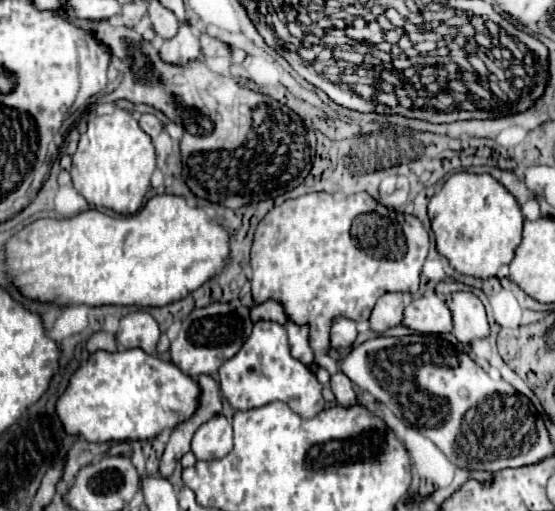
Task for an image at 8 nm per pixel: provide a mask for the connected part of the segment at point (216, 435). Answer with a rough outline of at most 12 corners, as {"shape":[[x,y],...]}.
{"shape":[[214,416],[198,428],[198,460],[224,458],[232,450],[232,424]]}

